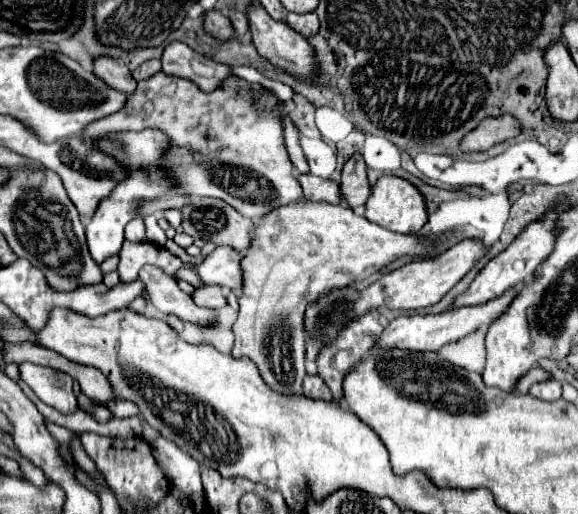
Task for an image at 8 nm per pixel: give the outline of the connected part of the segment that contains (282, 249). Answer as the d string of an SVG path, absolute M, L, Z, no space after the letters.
M288 203L276 207L252 229L252 247L242 259L242 297L238 299L238 319L232 325L236 335L232 357L248 357L260 371L264 383L280 393L302 393L304 371L304 311L316 303L316 297L336 287L346 287L354 279L366 279L398 255L426 255L432 247L422 235L400 235L370 223L366 217L356 215L346 205L330 203Z

